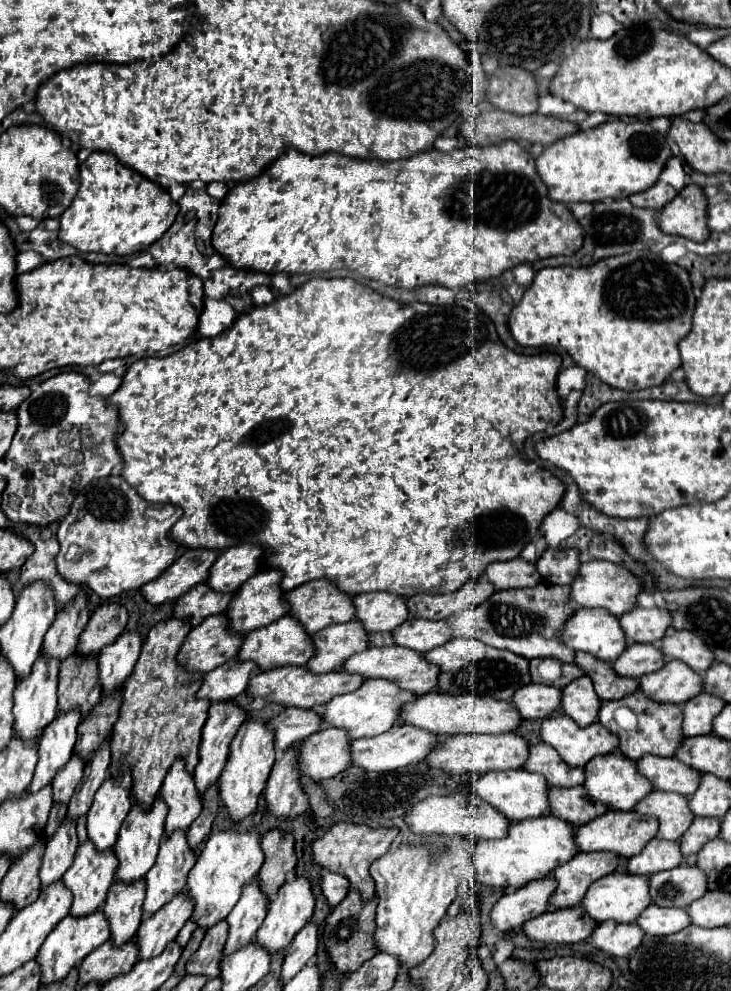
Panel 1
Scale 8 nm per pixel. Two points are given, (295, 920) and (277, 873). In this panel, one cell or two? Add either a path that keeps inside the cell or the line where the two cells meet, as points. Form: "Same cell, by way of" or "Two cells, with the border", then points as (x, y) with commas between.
Two cells, with the border (270, 899), (273, 899), (276, 896), (276, 893), (280, 890), (280, 887), (288, 880), (288, 877), (292, 874), (295, 874)

